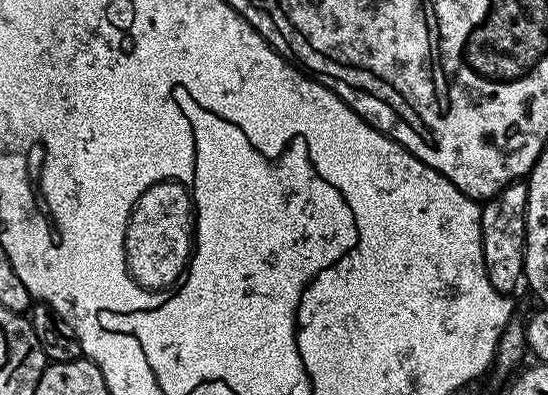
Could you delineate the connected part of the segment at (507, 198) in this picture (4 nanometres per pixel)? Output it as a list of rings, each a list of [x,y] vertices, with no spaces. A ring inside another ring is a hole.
[[[528,182],[509,183],[494,195],[484,200],[481,207],[481,240],[483,241],[483,261],[491,285],[501,295],[512,296],[517,286],[522,286],[525,273],[525,238],[527,221],[525,210],[529,200]]]

